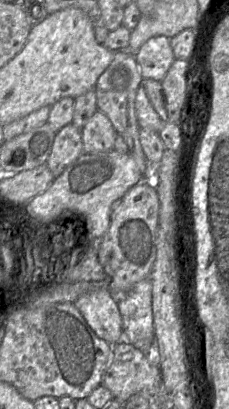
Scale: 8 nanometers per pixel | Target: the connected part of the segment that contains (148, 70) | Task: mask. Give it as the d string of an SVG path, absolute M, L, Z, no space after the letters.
M166 36L150 38L140 47L135 58L144 79L162 82L175 61L170 38Z

